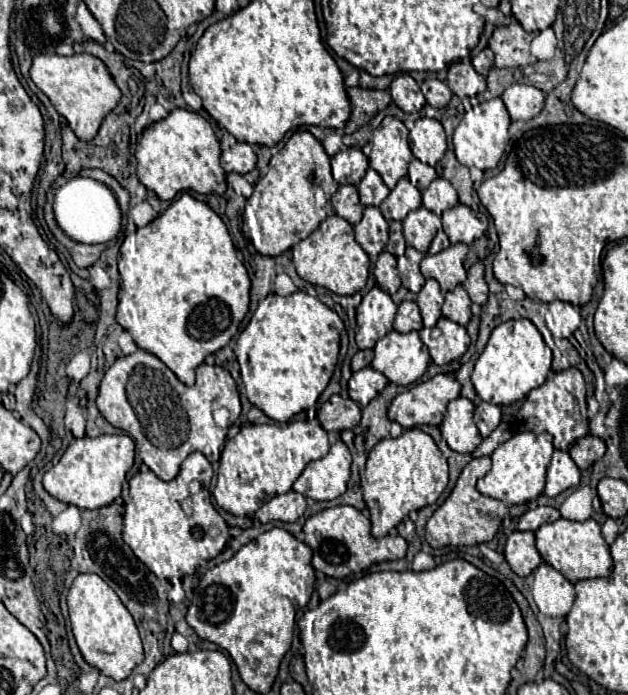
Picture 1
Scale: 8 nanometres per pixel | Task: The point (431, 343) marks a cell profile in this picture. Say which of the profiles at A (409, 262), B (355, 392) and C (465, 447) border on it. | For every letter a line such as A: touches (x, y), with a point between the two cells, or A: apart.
A: apart
B: apart
C: apart

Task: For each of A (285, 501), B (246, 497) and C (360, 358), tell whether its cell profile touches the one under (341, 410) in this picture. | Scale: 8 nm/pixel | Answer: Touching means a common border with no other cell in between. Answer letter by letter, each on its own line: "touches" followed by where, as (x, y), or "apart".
A: apart
B: touches (323, 426)
C: apart

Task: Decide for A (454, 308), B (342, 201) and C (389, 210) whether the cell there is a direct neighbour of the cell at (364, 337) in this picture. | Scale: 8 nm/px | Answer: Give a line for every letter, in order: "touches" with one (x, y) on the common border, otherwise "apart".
A: apart
B: apart
C: apart

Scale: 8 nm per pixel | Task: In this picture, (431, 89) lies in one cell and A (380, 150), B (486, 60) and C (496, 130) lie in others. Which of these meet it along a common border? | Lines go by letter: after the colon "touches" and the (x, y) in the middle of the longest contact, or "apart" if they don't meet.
A: apart
B: apart
C: apart

